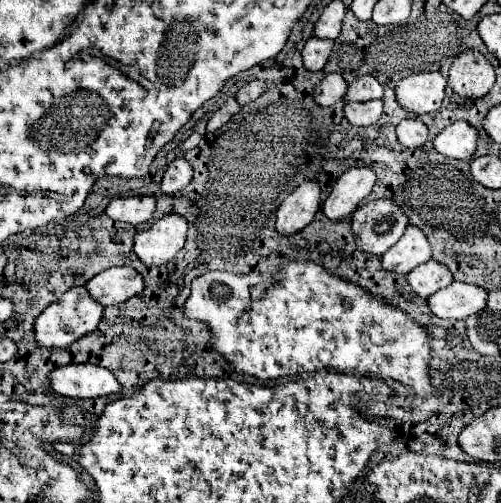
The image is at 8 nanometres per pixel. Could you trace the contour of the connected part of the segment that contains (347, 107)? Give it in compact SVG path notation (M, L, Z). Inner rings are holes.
M345 101L343 105L345 119L351 125L373 125L383 113L383 101L367 101L367 103L351 103Z

